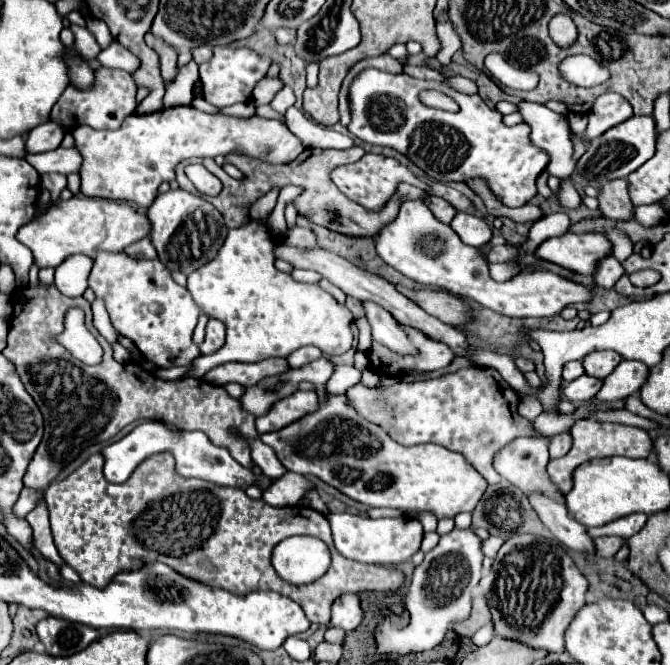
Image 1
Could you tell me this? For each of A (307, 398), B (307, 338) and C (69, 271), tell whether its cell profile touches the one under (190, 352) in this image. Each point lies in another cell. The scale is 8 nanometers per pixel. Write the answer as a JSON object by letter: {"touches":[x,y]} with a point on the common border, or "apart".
{"A":"apart","B":{"touches":[193,299]},"C":{"touches":[90,272]}}

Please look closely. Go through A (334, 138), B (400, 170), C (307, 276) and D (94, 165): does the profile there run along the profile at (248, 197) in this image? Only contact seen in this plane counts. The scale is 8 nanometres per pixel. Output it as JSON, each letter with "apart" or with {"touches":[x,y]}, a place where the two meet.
{"A":{"touches":[329,148]},"B":{"touches":[390,197]},"C":"apart","D":{"touches":[263,160]}}

